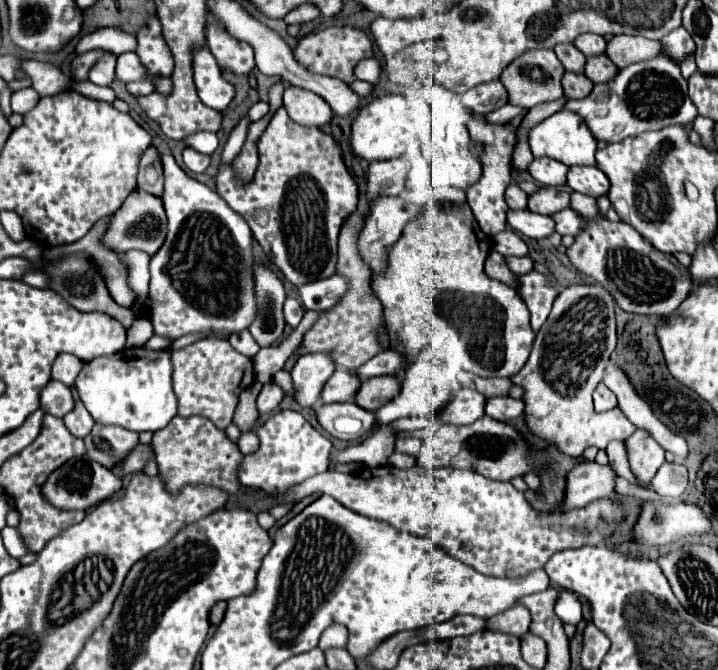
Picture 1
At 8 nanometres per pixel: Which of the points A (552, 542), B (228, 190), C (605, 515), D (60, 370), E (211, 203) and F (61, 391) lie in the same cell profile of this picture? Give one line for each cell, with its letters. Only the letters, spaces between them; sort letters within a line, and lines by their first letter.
A C
B
D
E
F

